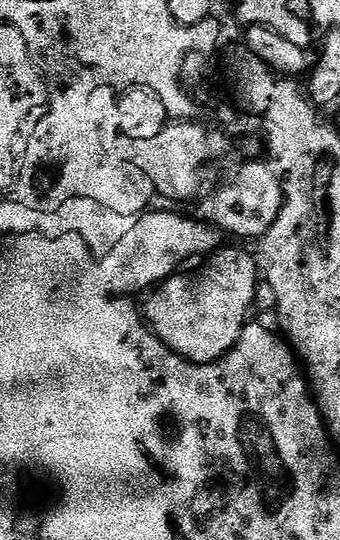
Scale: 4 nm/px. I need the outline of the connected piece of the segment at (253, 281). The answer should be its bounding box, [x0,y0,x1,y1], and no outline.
[145,248,259,364]

